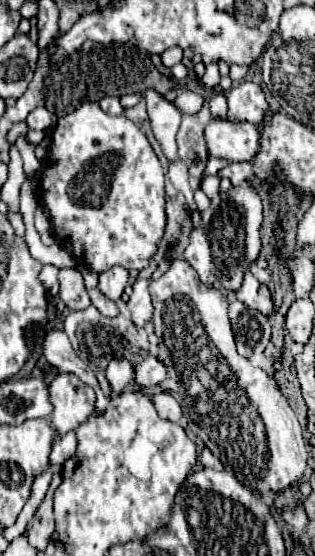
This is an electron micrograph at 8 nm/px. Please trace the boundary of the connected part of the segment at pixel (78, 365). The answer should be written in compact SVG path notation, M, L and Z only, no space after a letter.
M56 329L48 331L46 337L44 337L42 347L44 347L44 357L48 359L50 365L54 365L58 371L78 375L86 385L90 385L94 389L94 393L96 393L96 411L94 411L94 415L102 415L106 405L108 405L108 397L102 393L94 371L74 353L66 333L56 331Z

